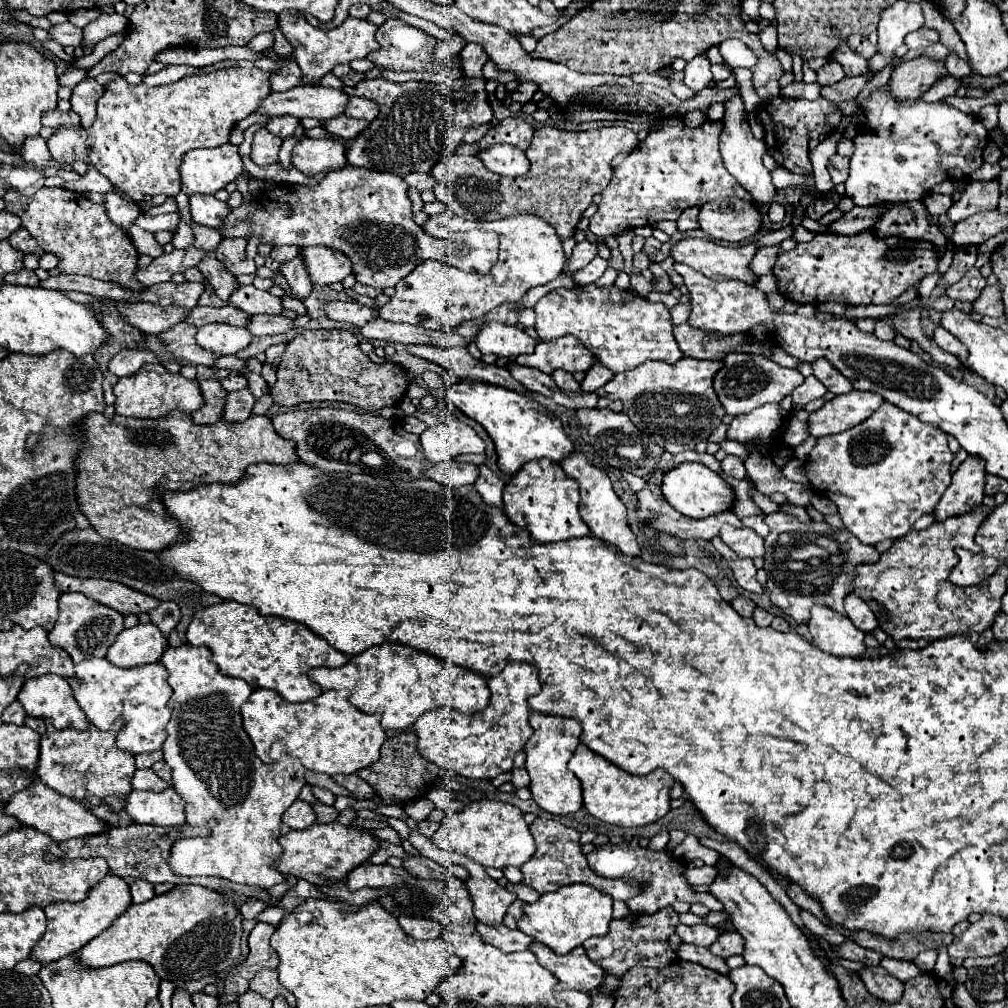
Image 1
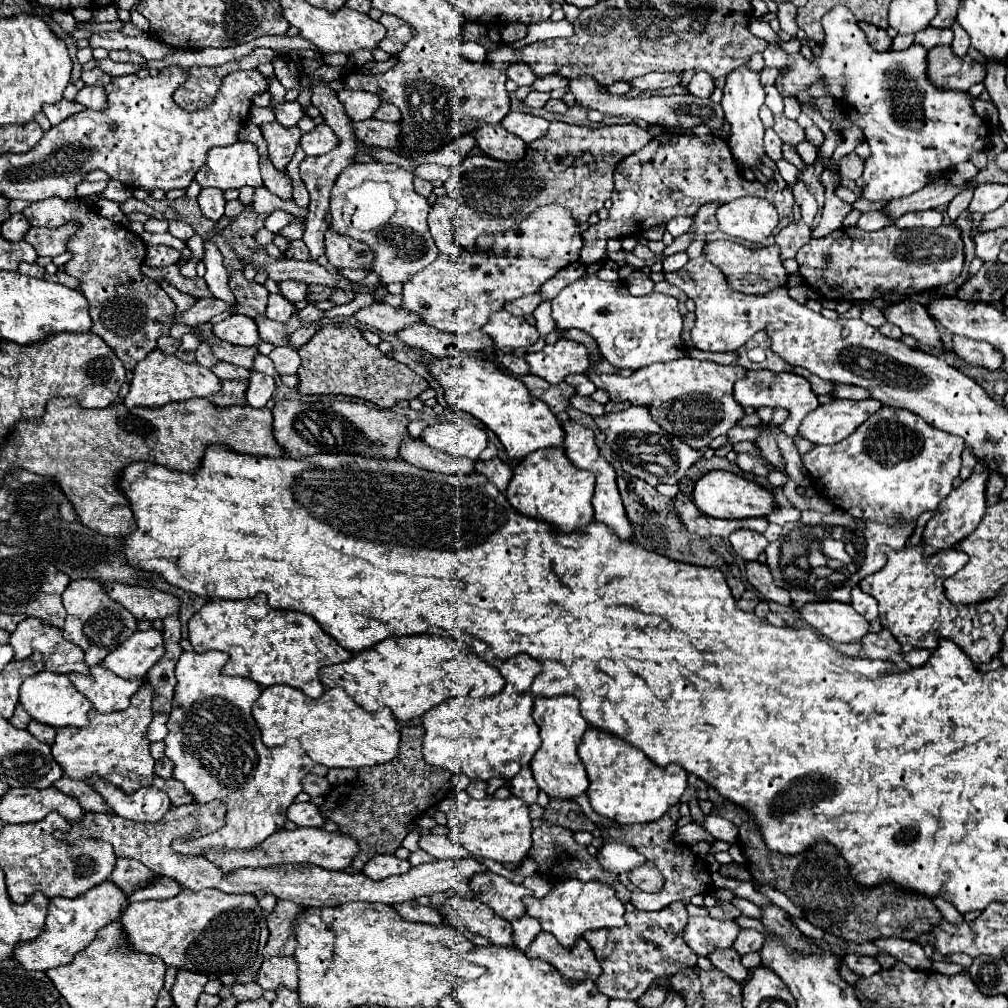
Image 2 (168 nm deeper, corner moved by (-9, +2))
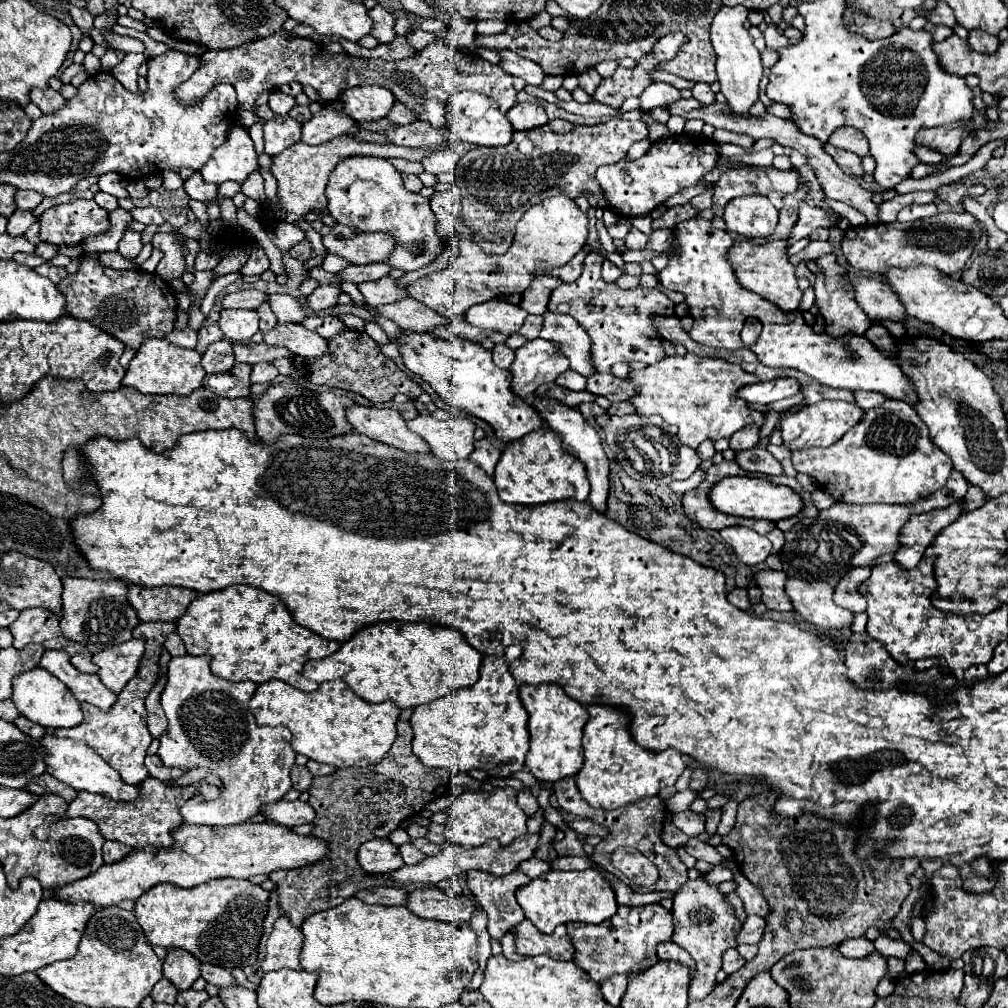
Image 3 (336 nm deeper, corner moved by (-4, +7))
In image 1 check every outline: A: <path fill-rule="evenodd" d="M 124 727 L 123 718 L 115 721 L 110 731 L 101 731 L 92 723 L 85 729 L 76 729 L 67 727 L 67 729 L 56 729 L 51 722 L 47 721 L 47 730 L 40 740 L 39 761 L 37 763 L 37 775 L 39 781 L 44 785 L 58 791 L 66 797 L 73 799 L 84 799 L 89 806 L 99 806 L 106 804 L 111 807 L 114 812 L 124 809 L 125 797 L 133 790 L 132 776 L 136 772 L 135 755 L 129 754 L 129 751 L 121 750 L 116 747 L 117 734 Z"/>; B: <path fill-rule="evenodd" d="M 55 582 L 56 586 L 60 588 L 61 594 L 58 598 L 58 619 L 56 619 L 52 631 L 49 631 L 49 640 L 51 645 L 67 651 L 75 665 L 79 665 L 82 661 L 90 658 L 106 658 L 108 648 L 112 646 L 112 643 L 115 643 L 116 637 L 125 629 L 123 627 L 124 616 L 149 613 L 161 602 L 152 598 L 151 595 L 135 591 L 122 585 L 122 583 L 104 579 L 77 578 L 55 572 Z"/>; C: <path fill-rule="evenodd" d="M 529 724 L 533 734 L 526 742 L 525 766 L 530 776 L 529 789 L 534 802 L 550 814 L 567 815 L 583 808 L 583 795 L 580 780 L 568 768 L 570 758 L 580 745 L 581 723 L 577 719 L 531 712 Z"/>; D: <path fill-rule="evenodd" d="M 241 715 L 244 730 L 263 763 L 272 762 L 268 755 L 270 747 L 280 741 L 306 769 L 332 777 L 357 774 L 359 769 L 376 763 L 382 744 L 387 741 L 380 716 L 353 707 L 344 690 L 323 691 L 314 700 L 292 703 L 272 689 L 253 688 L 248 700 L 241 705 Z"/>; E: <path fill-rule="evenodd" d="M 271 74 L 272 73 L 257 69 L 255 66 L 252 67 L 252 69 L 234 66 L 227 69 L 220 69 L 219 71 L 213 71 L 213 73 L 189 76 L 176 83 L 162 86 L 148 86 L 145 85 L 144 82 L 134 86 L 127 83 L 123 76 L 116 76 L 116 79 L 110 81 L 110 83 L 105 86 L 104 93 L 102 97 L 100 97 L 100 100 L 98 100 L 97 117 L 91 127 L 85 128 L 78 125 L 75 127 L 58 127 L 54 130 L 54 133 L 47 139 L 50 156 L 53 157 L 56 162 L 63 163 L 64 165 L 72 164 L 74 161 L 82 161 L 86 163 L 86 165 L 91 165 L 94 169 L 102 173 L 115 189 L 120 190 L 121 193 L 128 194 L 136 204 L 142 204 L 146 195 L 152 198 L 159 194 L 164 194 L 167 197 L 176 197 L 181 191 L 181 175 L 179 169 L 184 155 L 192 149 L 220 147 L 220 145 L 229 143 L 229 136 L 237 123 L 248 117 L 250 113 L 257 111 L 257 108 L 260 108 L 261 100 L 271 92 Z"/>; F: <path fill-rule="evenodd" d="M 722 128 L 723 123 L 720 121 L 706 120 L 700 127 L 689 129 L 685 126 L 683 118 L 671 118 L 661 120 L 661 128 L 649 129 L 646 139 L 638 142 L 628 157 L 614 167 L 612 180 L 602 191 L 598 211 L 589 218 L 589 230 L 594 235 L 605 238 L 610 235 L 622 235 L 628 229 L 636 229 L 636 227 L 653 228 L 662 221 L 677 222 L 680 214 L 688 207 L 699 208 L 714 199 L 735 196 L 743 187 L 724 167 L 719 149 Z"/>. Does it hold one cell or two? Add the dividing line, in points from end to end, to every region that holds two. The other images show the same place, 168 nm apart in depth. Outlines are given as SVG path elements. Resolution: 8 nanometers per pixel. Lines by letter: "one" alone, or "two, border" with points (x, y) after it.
A: one
B: two, border (61, 593), (69, 591), (81, 592), (97, 602), (117, 610), (123, 616)
C: one
D: one
E: one
F: one

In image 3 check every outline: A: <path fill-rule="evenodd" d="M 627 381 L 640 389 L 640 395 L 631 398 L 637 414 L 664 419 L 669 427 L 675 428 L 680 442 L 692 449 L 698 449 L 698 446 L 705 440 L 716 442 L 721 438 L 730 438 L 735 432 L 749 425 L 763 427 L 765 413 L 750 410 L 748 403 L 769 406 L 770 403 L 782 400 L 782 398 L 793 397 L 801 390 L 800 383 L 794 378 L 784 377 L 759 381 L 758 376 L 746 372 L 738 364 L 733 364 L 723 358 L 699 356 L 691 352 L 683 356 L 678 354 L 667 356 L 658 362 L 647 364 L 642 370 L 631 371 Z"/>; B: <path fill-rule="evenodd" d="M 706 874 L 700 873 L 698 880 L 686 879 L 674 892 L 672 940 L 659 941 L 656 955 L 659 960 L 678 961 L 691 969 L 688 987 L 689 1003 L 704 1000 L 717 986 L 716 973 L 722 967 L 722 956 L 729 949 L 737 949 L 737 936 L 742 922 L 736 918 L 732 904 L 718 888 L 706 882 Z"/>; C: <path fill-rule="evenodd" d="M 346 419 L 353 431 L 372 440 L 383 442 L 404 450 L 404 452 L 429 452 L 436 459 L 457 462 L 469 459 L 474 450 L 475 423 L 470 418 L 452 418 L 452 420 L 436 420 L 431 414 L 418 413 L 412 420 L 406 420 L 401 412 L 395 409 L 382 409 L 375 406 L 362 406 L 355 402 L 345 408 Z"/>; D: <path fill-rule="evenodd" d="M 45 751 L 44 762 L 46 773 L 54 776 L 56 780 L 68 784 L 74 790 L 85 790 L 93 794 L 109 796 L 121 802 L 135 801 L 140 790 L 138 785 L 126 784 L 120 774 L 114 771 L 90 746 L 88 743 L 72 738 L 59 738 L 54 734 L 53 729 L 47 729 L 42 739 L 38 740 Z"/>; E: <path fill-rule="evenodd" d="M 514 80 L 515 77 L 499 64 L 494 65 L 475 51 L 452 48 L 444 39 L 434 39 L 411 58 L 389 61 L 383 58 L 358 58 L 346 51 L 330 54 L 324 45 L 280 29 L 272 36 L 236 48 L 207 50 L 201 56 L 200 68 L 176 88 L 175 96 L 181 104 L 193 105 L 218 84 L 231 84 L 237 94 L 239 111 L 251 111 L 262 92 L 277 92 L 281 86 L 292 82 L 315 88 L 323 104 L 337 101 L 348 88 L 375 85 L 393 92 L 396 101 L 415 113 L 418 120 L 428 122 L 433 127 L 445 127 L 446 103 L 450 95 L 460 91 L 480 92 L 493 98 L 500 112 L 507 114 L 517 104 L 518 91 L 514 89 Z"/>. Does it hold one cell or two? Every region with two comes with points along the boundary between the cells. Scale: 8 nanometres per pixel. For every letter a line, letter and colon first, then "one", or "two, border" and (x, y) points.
A: two, border (759, 381), (744, 385), (738, 391), (738, 394), (747, 403)
B: two, border (672, 939), (691, 957), (695, 964), (693, 975)
C: two, border (407, 420), (407, 427), (420, 437), (429, 451)
D: one
E: one

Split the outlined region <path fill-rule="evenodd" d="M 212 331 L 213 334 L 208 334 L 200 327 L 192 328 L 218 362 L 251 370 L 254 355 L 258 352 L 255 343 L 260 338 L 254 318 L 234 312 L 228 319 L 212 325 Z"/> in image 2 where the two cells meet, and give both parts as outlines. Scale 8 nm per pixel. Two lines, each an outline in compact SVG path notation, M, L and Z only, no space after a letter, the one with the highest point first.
M234 312L231 317L212 325L214 337L235 346L252 347L260 338L254 318Z
M200 327L192 328L192 332L199 337L201 344L206 344L207 348L210 350L211 354L215 356L218 362L239 365L239 367L251 370L254 355L258 352L258 347L231 345L231 343L214 337L214 334L208 334L207 331L201 330Z

